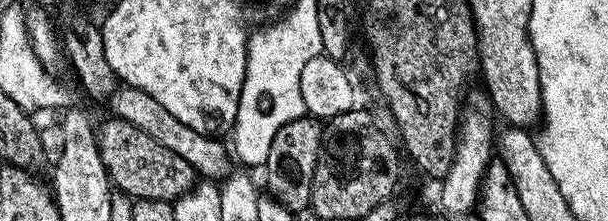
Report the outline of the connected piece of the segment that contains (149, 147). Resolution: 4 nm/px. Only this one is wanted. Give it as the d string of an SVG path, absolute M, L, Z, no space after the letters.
M109 117L98 126L97 141L100 158L108 171L110 182L131 199L165 200L174 202L182 194L198 184L199 174L175 151L168 150L163 143L156 142L145 131L121 117Z

